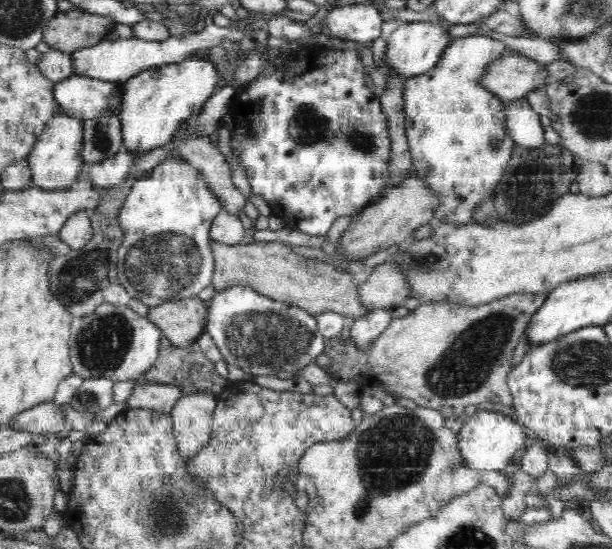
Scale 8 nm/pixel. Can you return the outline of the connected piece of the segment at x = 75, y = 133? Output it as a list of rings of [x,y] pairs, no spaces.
[[[56,112],[26,158],[32,186],[44,190],[56,190],[66,189],[74,184],[84,165],[80,155],[84,144],[82,138],[84,138],[83,122],[64,112]]]

